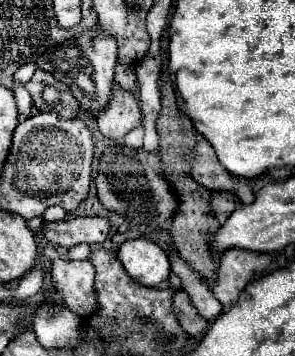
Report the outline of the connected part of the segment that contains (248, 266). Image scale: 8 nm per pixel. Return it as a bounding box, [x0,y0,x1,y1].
[212,249,270,307]

